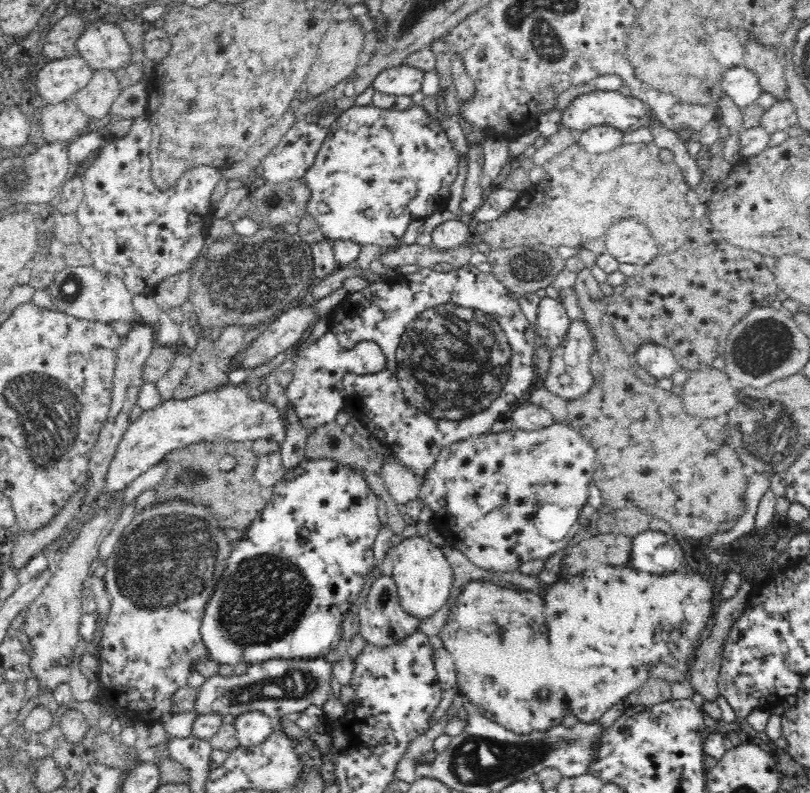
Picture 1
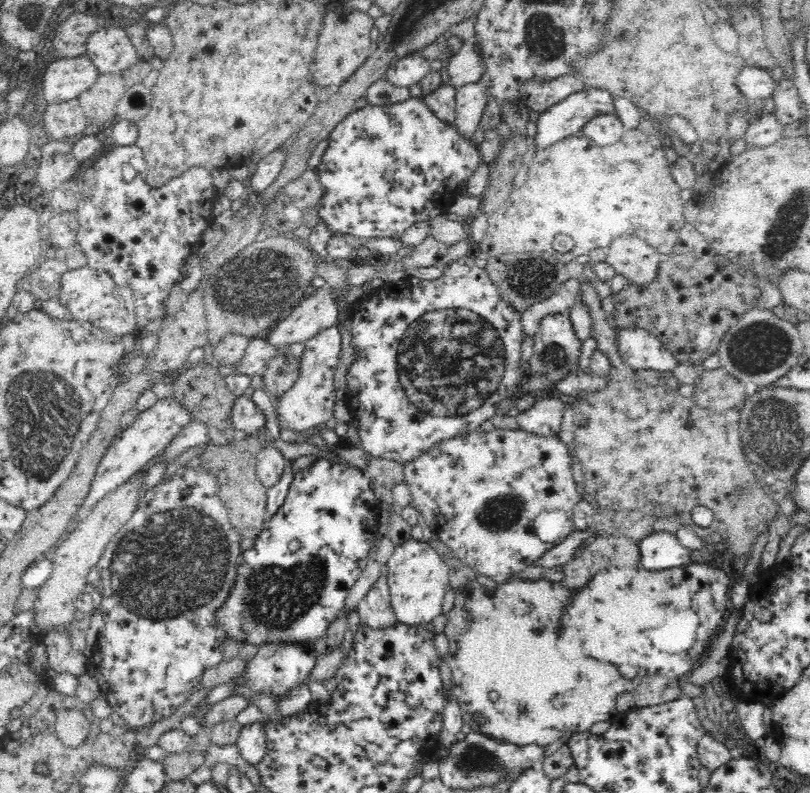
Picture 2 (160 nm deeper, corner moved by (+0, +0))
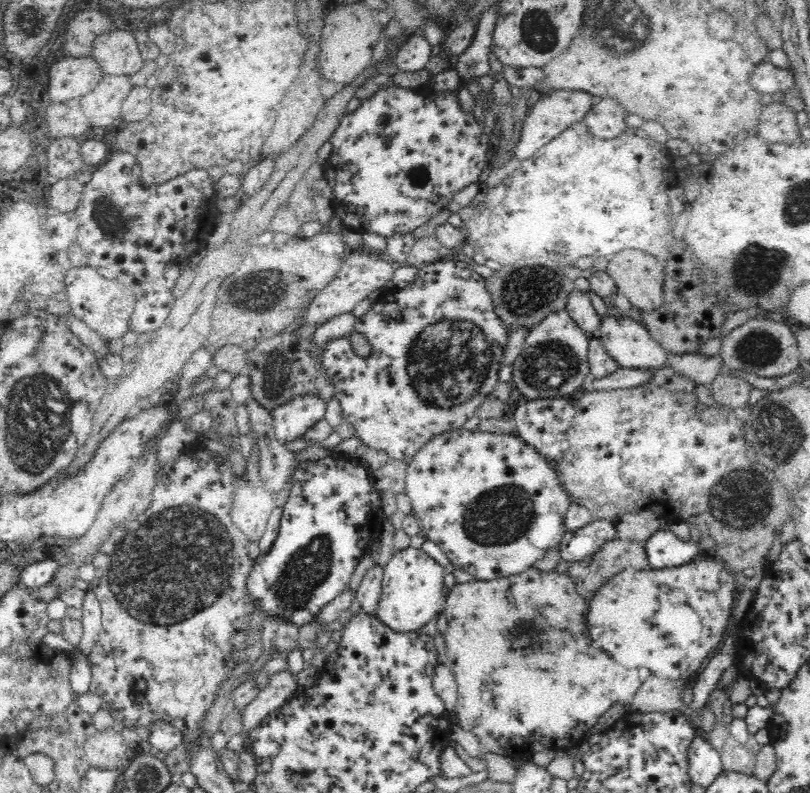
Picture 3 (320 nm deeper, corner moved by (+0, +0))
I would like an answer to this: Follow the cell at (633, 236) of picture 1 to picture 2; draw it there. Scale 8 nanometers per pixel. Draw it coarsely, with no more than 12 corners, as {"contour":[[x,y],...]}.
{"contour":[[634,235],[615,238],[605,262],[638,287],[655,279],[662,252]]}

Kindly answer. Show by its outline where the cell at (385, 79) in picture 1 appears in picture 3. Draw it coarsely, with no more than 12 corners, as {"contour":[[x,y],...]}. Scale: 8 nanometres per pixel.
{"contour":[[421,33],[411,35],[395,52],[404,72],[426,68],[432,45]]}

